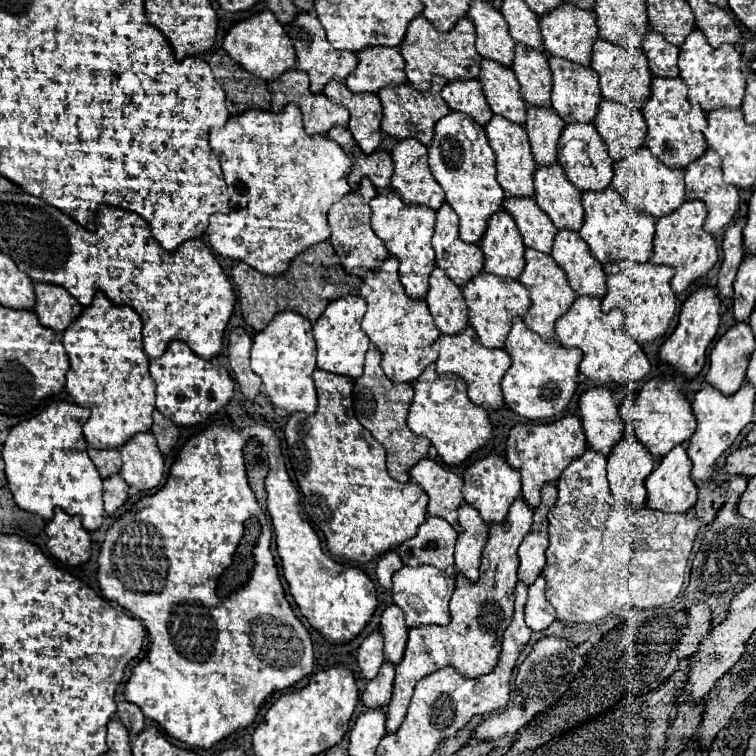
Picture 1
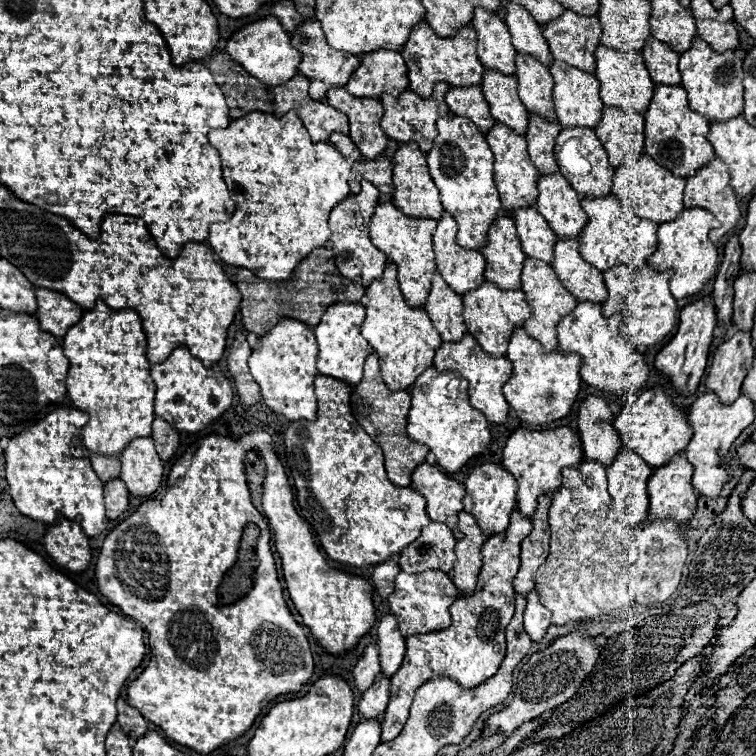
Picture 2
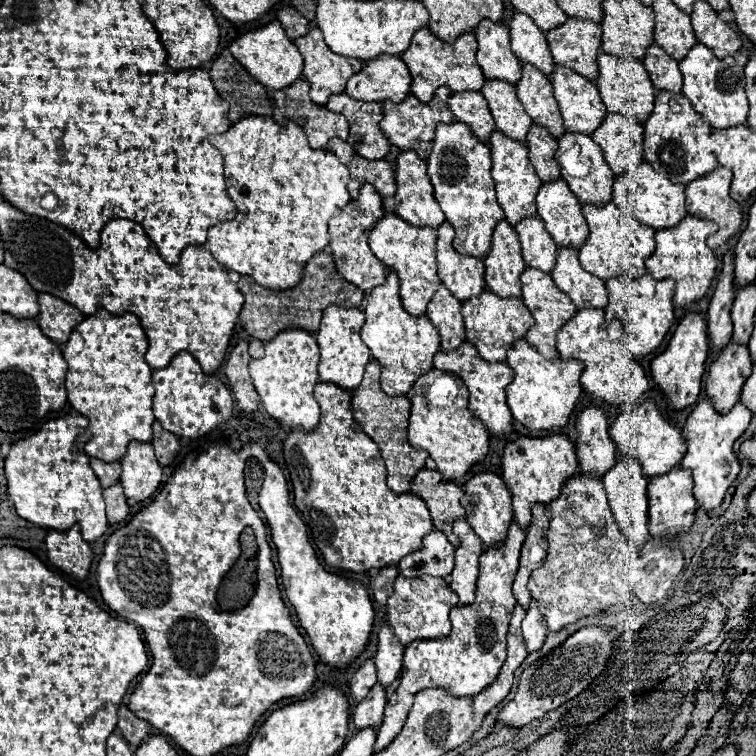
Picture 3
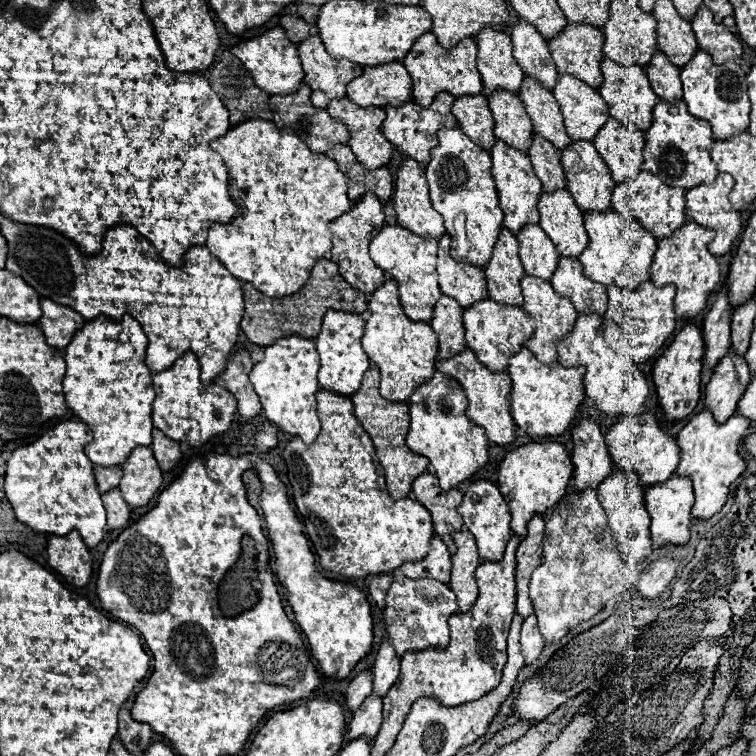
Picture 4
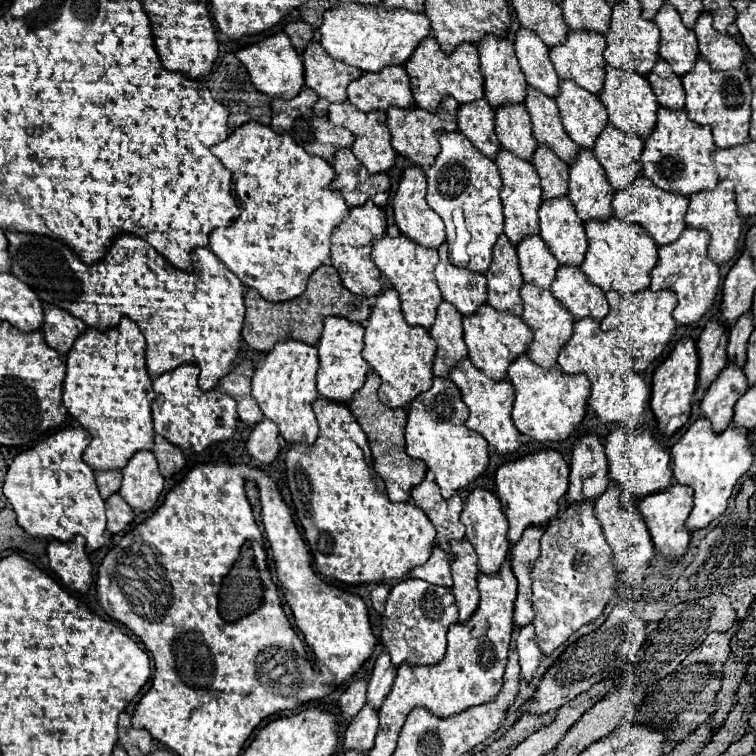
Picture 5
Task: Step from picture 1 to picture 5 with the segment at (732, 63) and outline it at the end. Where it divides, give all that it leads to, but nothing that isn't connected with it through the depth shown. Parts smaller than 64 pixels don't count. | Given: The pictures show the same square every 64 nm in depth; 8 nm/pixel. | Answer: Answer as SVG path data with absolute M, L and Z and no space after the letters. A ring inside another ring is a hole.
M698 58L698 64L692 68L692 72L682 76L682 84L686 90L688 118L696 124L710 126L714 134L714 144L718 148L734 148L738 144L746 144L748 124L750 124L752 88L742 70L712 72L710 64L706 64L704 58Z

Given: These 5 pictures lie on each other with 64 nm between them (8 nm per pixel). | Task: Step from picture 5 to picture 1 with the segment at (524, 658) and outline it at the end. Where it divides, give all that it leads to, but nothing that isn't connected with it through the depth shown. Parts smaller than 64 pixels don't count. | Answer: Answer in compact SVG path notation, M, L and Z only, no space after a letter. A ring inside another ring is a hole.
M542 576L528 588L528 602L526 602L524 616L526 616L526 626L532 632L542 632L556 620L554 608L546 602L544 588L546 588L546 584L544 584Z

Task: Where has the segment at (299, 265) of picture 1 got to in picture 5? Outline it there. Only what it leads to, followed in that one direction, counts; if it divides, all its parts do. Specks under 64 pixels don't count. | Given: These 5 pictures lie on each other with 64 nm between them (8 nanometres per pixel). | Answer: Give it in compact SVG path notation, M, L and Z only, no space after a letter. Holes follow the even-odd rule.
M322 266L318 268L308 282L308 288L302 296L290 302L266 302L254 288L248 288L246 294L246 320L242 328L242 336L250 348L256 352L270 352L274 344L286 342L286 340L300 340L310 346L316 346L322 334L322 322L328 316L338 316L346 318L350 322L364 324L366 318L370 316L370 300L362 296L354 296L342 286L342 280L332 266Z

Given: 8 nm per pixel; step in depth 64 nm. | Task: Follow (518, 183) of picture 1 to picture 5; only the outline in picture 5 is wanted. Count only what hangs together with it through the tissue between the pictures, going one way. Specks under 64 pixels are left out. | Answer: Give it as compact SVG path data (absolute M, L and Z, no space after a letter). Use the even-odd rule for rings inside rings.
M500 150L498 158L496 158L496 166L502 178L502 206L504 206L504 236L510 238L510 242L514 246L520 244L520 240L524 240L526 236L534 236L540 232L538 228L538 208L542 206L542 198L540 198L540 178L534 170L532 164L526 164L524 160L516 158L514 154Z

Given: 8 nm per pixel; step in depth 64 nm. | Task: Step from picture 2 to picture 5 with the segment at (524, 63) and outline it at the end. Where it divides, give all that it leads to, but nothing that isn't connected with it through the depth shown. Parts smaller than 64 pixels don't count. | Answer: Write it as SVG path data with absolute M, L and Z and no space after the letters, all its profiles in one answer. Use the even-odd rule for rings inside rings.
M528 86L528 96L524 100L524 106L526 106L532 126L534 126L534 138L540 144L546 144L560 160L564 160L570 166L574 162L574 156L578 156L580 146L576 146L568 138L568 134L560 122L556 100L548 98L542 92Z

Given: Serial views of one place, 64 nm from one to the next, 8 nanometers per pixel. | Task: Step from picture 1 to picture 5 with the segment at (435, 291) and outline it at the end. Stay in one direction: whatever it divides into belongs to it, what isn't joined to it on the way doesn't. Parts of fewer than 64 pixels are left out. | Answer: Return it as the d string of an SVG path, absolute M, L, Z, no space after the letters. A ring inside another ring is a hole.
M450 302L440 304L436 322L430 328L430 336L438 344L432 368L434 376L448 380L450 368L468 356L468 348L462 340L462 316Z

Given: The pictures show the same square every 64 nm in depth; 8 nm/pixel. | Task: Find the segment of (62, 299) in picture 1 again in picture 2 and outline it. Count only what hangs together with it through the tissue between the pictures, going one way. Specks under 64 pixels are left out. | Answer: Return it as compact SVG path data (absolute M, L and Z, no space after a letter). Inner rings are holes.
M38 288L36 296L38 296L36 318L42 330L56 338L64 338L66 332L82 318L84 310L72 300L68 300L64 294Z

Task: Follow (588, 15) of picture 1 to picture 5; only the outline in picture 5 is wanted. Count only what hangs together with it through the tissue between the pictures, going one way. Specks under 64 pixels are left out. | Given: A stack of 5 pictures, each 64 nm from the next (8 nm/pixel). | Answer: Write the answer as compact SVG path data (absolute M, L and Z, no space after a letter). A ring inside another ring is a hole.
M570 32L566 42L550 50L560 80L572 80L598 94L604 86L606 38L594 32Z

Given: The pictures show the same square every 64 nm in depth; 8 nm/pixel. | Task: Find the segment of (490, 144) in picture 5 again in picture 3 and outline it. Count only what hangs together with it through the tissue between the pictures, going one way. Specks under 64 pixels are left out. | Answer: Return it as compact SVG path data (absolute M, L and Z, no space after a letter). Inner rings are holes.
M456 92L448 100L448 108L458 122L470 126L472 134L480 142L490 144L490 134L494 132L494 120L480 92Z

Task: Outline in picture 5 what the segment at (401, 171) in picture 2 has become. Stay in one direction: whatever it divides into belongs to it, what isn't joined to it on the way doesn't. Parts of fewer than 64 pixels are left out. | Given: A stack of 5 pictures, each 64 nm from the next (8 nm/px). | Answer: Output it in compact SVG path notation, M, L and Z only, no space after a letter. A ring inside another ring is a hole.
M406 168L402 182L396 190L396 196L392 200L394 208L394 220L398 230L404 236L410 236L416 244L426 244L426 248L438 248L444 242L444 224L440 216L426 204L426 178L422 174L422 168Z

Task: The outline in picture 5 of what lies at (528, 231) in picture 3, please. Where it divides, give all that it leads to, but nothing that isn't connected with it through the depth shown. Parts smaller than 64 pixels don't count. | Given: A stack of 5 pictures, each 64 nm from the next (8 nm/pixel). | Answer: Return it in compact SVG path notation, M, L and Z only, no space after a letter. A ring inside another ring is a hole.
M540 236L524 238L518 244L520 270L526 284L538 284L538 288L550 288L560 268L558 260L550 254Z

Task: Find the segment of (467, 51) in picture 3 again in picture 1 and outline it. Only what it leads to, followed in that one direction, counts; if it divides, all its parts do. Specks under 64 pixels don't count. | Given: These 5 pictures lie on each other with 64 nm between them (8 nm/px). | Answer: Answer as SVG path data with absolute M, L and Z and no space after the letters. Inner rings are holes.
M416 18L414 24L408 26L406 38L400 44L400 52L406 60L406 76L412 88L418 92L430 90L430 80L434 76L444 76L446 80L476 80L482 58L478 56L474 42L476 32L474 24L468 18L460 20L450 32L436 32L426 18Z

